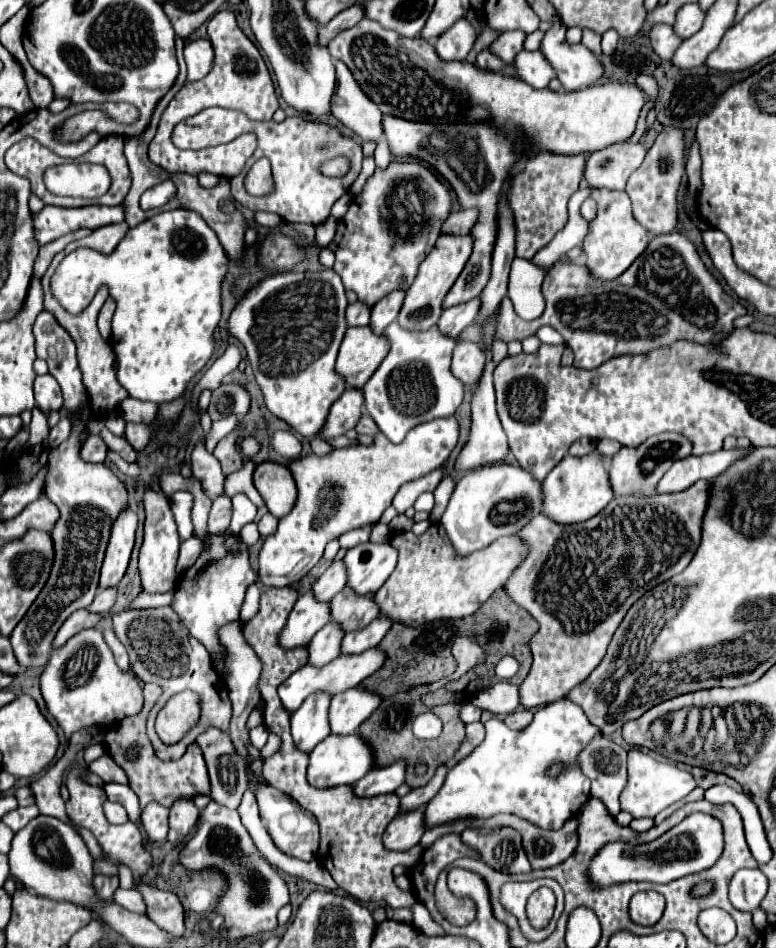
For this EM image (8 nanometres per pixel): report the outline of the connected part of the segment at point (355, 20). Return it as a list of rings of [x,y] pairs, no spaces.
[[[362,3],[352,5],[352,7],[348,7],[348,9],[344,9],[342,13],[338,13],[328,25],[320,27],[320,43],[326,45],[336,33],[358,25],[358,23],[364,19],[364,13],[366,13],[366,11],[364,11],[364,5],[362,5]]]

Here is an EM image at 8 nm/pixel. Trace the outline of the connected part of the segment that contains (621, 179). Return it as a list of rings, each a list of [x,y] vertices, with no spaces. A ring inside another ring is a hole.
[[[616,143],[608,149],[594,151],[586,161],[584,179],[590,187],[624,189],[628,177],[640,167],[646,149],[640,143]]]

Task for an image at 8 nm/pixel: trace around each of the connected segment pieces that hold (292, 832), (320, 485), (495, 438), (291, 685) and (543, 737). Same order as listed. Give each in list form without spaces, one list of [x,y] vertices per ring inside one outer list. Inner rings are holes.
[[[246,765],[246,771],[248,771],[250,785],[254,785],[254,789],[256,789],[260,817],[262,817],[274,845],[288,857],[296,857],[302,861],[314,861],[318,857],[318,847],[320,847],[320,843],[318,843],[320,831],[318,831],[316,817],[312,817],[312,813],[308,813],[306,809],[300,809],[300,805],[296,805],[296,801],[292,801],[286,793],[280,793],[278,789],[274,789],[272,785],[266,785],[264,781],[258,781],[250,765]]]
[[[446,417],[418,425],[398,445],[378,433],[370,447],[342,447],[324,457],[306,455],[292,461],[290,471],[298,485],[298,501],[292,513],[280,519],[278,531],[264,539],[258,557],[260,583],[266,587],[288,587],[300,581],[320,561],[328,541],[350,529],[376,523],[402,483],[438,469],[456,447],[458,435],[460,425],[456,417]]]
[[[490,349],[486,351],[488,357],[488,365],[484,371],[484,381],[480,381],[480,385],[474,389],[474,397],[472,397],[472,431],[470,431],[470,439],[466,443],[466,447],[462,449],[462,453],[456,459],[456,469],[460,471],[470,471],[478,465],[484,463],[496,463],[502,461],[508,453],[508,441],[504,437],[504,429],[500,425],[500,419],[496,415],[496,401],[494,401],[494,385],[492,385],[492,371],[494,365],[490,361]]]
[[[372,647],[364,653],[354,653],[354,655],[346,655],[346,653],[340,653],[336,659],[332,659],[330,663],[322,665],[322,667],[314,667],[314,665],[304,665],[300,667],[296,673],[292,673],[282,685],[280,685],[280,699],[284,703],[284,707],[288,711],[296,711],[302,701],[316,693],[316,691],[328,691],[330,695],[336,695],[348,687],[354,687],[358,683],[362,683],[366,677],[370,677],[372,673],[376,673],[386,661],[386,653],[380,651],[378,647]]]
[[[562,697],[558,701],[552,701],[544,707],[540,707],[534,713],[532,723],[522,729],[514,731],[504,725],[502,719],[492,717],[486,721],[486,739],[480,747],[476,747],[466,759],[462,759],[456,767],[450,769],[442,789],[436,793],[436,797],[426,807],[426,825],[438,825],[460,817],[492,817],[496,813],[514,813],[518,817],[524,817],[542,829],[560,829],[564,821],[574,817],[584,801],[590,797],[591,781],[578,767],[578,755],[580,751],[598,737],[600,731],[594,731],[594,725],[588,721],[584,709],[580,705],[572,703],[568,697]],[[548,761],[562,761],[564,767],[556,777],[548,777]]]

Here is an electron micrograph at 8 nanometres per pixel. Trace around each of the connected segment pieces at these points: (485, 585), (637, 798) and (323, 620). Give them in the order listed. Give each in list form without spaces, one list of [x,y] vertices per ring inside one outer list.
[[[432,523],[420,537],[410,531],[394,533],[390,543],[398,549],[398,565],[386,585],[378,589],[376,603],[380,605],[380,613],[406,625],[420,625],[436,619],[460,619],[476,613],[496,589],[504,587],[528,555],[528,543],[514,533],[500,537],[486,549],[460,557],[448,541],[442,523]]]
[[[630,749],[628,751],[628,785],[624,793],[620,795],[620,805],[622,805],[622,811],[632,813],[634,817],[656,817],[668,805],[684,799],[694,787],[696,787],[696,781],[688,771],[670,763],[656,761],[654,757],[638,749]]]
[[[306,591],[294,605],[288,623],[282,631],[284,647],[294,649],[300,645],[308,645],[310,639],[318,633],[320,627],[324,627],[330,621],[330,609],[328,603],[318,601],[316,595]]]

